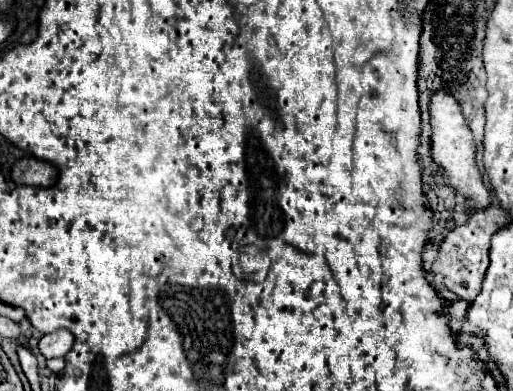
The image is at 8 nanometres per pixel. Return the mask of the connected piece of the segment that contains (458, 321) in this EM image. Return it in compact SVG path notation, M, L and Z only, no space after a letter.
M458 299L458 301L448 301L448 307L450 307L450 309L448 309L448 313L452 315L452 329L456 329L458 333L462 333L468 303L466 303L464 299Z

